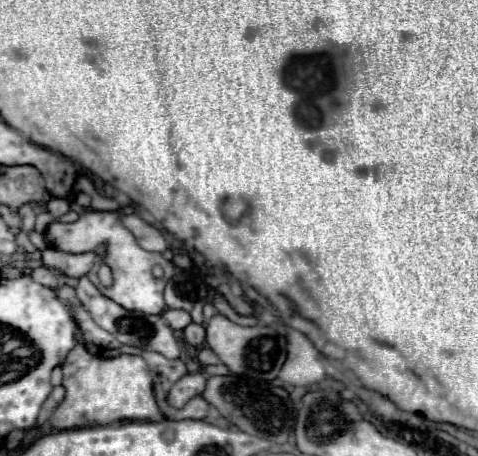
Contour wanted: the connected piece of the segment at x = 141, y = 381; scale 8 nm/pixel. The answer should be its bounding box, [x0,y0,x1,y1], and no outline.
[49,345,163,431]

